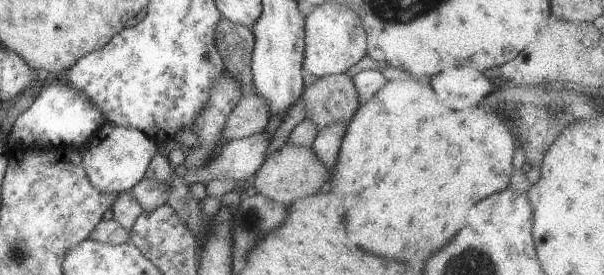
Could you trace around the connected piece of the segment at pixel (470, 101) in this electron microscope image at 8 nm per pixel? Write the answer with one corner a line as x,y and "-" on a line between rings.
459,67
435,74
435,78
431,78
431,86
439,100
451,110
467,110
479,104
496,88
485,72

